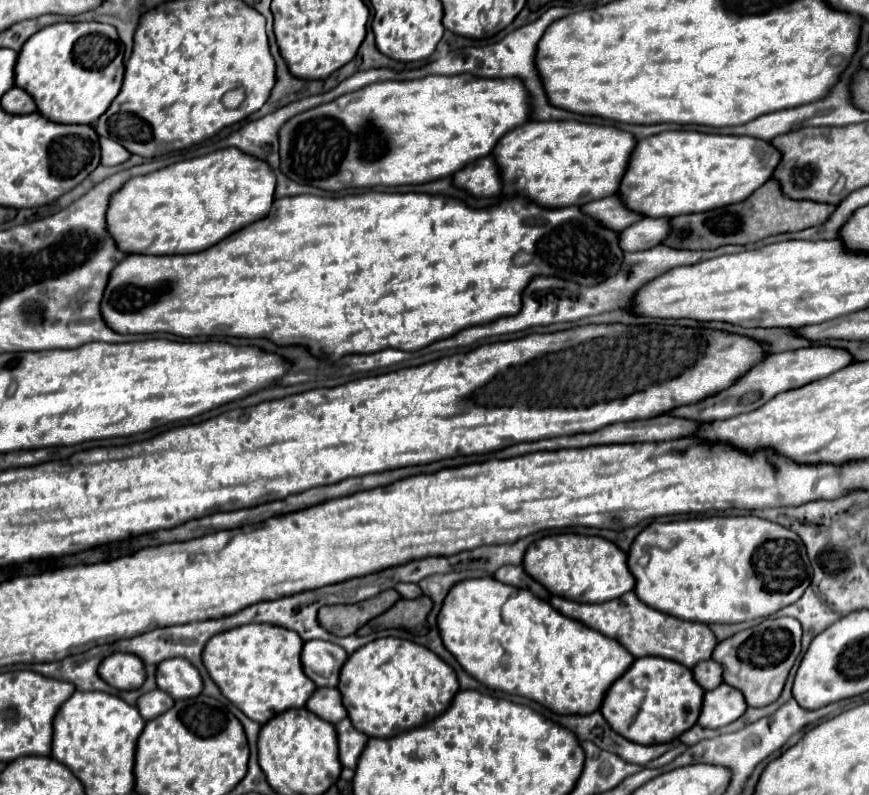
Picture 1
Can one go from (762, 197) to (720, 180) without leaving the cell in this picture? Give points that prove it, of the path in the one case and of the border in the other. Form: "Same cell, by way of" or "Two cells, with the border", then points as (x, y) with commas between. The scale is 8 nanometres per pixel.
Two cells, with the border (698, 213), (708, 212), (708, 209), (717, 209), (724, 205), (743, 201), (755, 192), (757, 188), (760, 188), (767, 182), (767, 180), (772, 179)

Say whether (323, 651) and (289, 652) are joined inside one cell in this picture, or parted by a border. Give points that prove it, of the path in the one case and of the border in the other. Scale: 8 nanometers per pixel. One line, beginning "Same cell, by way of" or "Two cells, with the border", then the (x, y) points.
Two cells, with the border (304, 641), (304, 646), (300, 655), (301, 664), (303, 665), (303, 670), (306, 672), (306, 675), (315, 683), (316, 687)

